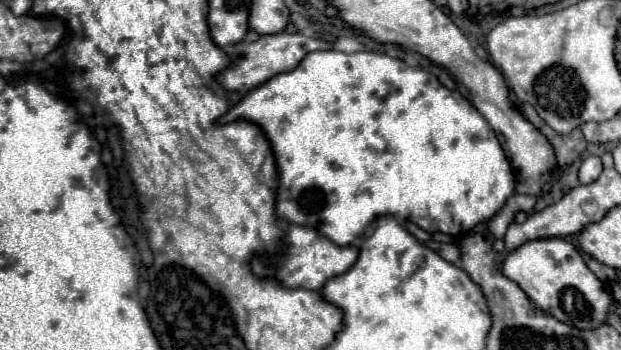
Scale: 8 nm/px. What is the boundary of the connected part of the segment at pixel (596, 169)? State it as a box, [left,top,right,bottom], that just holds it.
[579,156,601,184]

